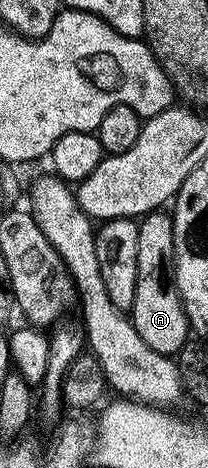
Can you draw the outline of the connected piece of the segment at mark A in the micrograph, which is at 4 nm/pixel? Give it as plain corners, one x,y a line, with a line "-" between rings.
156,211
146,214
139,221
137,235
137,295
133,295
133,307
129,316
137,335
153,347
153,351
168,355
178,354
188,344
189,326
187,312
173,280
175,268
175,236
171,213

